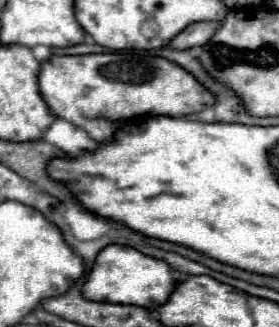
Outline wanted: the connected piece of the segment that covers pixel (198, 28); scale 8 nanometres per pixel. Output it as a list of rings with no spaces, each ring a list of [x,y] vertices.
[[[194,22],[188,28],[184,28],[172,42],[170,48],[178,48],[178,50],[186,50],[186,48],[194,48],[194,46],[202,46],[208,42],[208,38],[212,38],[212,34],[218,30],[222,22]]]

